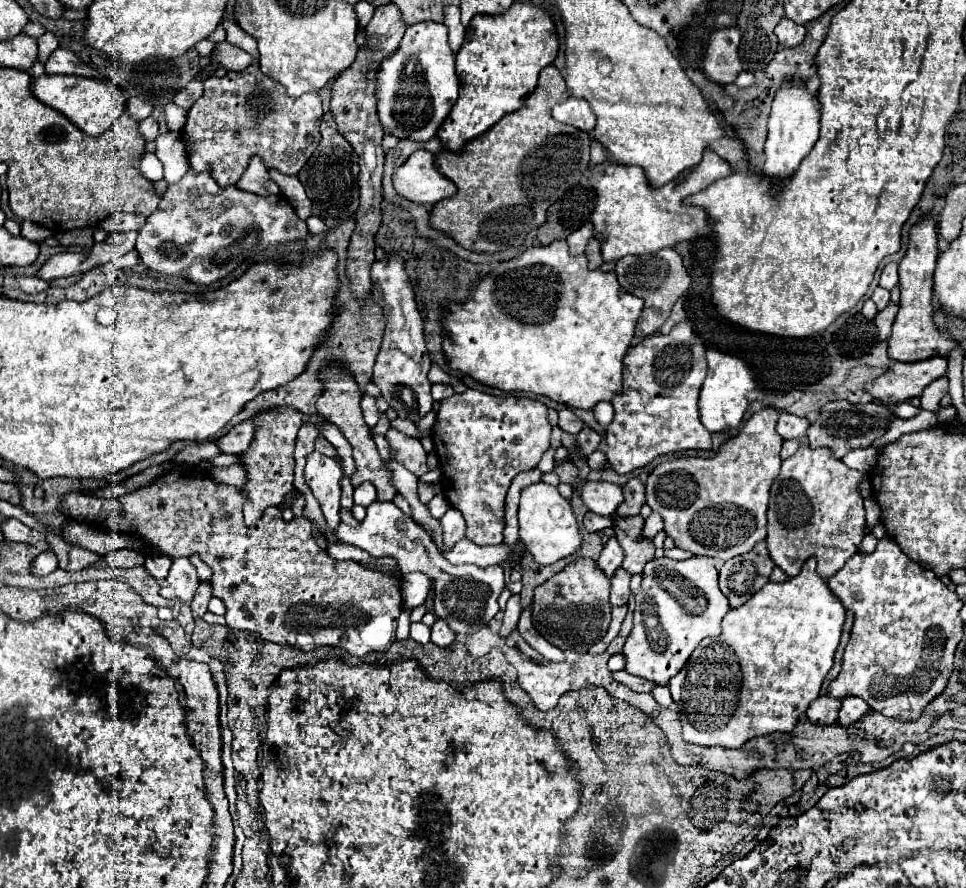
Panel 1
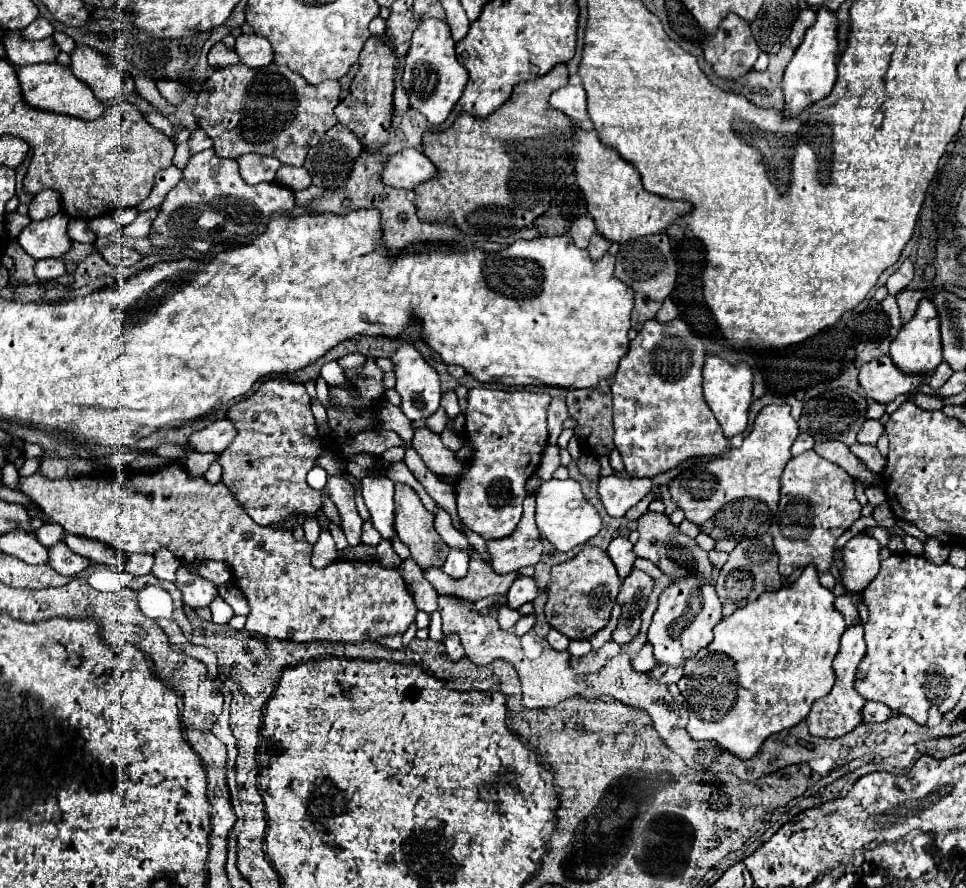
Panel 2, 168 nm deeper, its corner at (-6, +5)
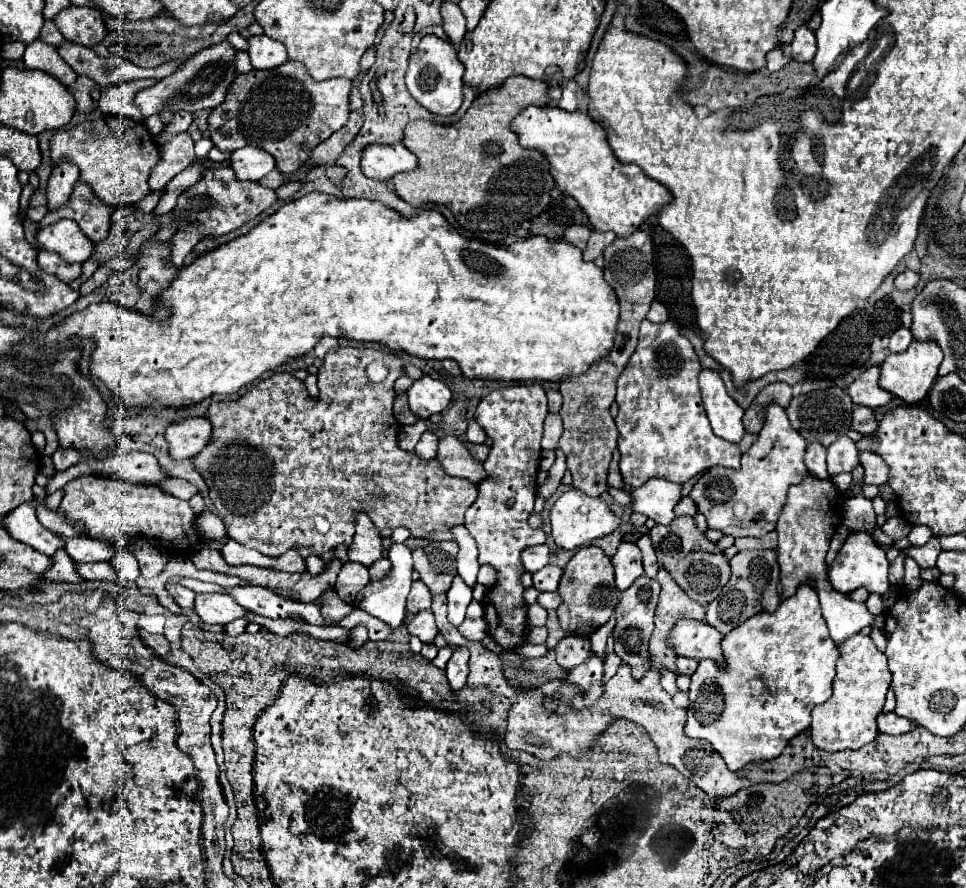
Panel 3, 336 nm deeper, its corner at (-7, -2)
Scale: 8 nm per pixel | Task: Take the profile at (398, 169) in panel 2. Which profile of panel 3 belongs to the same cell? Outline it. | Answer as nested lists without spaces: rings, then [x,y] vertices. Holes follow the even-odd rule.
[[[403,143],[367,145],[361,153],[361,171],[381,183],[387,183],[397,173],[413,171],[415,167],[417,159]]]

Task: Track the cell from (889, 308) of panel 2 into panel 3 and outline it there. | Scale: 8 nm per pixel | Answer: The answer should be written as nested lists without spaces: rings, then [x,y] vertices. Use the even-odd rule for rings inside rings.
[[[899,327],[899,329],[891,335],[891,345],[889,345],[889,349],[891,349],[893,353],[899,353],[899,351],[907,349],[911,341],[913,341],[913,333],[911,333],[909,329],[905,329],[905,327]]]

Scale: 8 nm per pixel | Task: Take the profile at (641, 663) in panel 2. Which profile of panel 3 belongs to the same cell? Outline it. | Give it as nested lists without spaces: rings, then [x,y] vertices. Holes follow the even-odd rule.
[[[663,671],[663,673],[661,673],[661,685],[663,685],[671,695],[679,693],[679,687],[677,687],[675,679],[677,679],[677,675],[675,675],[673,671]]]

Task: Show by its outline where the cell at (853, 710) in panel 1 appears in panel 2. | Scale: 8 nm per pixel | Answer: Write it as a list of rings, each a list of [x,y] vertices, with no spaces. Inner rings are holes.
[[[866,702],[862,708],[862,722],[884,722],[892,716],[892,710],[880,702]]]

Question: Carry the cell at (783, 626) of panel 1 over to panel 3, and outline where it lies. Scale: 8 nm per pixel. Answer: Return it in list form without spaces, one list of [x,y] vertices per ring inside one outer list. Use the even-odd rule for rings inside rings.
[[[801,585],[793,597],[781,601],[777,611],[757,613],[735,627],[725,635],[721,647],[725,653],[725,665],[715,661],[699,661],[699,669],[691,675],[691,703],[685,735],[709,741],[725,759],[727,767],[731,771],[739,771],[751,761],[775,759],[785,749],[789,739],[809,729],[813,707],[825,703],[833,695],[831,687],[839,651],[829,637],[817,591],[809,585]]]

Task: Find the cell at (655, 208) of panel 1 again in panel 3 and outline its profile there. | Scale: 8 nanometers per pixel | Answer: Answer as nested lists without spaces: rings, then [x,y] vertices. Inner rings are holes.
[[[529,105],[527,111],[513,119],[511,131],[517,133],[521,147],[537,149],[549,159],[549,173],[557,187],[577,199],[595,231],[613,231],[617,237],[629,237],[645,219],[671,201],[667,187],[649,179],[637,165],[621,163],[613,155],[603,127],[583,111],[569,113],[553,105]]]

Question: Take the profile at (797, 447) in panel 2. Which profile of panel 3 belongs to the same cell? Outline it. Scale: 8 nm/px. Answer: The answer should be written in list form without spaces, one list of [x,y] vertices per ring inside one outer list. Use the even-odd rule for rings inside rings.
[[[811,445],[805,453],[805,465],[817,479],[827,479],[829,477],[825,455],[827,455],[827,451],[821,445]]]

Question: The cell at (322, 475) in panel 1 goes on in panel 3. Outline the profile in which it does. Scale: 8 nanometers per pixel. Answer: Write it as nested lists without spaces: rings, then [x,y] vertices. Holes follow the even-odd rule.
[[[365,513],[355,515],[355,527],[357,533],[353,537],[353,547],[349,549],[349,559],[355,563],[361,563],[365,567],[371,567],[375,561],[383,557],[383,541],[381,531],[369,521]]]

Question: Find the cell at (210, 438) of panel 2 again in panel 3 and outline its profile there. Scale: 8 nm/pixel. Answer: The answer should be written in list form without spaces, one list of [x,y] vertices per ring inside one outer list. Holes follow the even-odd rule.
[[[189,417],[173,421],[165,429],[169,455],[173,459],[189,459],[209,443],[209,435],[211,423],[205,417]]]

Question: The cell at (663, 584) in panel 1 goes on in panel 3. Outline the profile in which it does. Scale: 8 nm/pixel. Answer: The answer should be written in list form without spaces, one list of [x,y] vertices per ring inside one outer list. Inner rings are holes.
[[[681,619],[669,635],[669,645],[681,657],[691,657],[699,661],[701,659],[721,661],[723,659],[721,639],[723,635],[711,625],[693,619]]]

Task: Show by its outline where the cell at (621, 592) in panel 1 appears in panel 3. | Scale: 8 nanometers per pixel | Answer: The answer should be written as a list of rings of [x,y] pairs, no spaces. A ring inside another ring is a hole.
[[[641,575],[629,589],[625,589],[621,593],[621,599],[615,607],[615,619],[617,619],[617,625],[613,629],[615,653],[633,669],[635,679],[643,679],[645,673],[649,671],[649,659],[651,659],[649,639],[653,635],[653,629],[655,629],[653,615],[657,609],[659,593],[661,593],[661,587],[659,587],[657,579],[649,579],[647,575]]]

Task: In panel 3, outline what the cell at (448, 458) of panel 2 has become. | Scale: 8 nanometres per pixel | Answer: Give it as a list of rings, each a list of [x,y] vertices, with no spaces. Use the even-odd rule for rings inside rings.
[[[449,435],[449,437],[439,439],[437,459],[441,461],[443,469],[453,477],[465,477],[471,483],[479,483],[487,477],[483,463],[473,459],[465,441],[461,441],[457,437]]]

